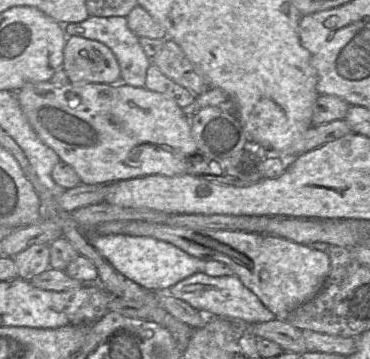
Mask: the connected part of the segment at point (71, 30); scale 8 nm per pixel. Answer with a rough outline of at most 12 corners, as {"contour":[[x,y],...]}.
{"contour":[[90,16],[66,35],[96,40],[117,58],[121,82],[145,87],[152,60],[126,17]]}

